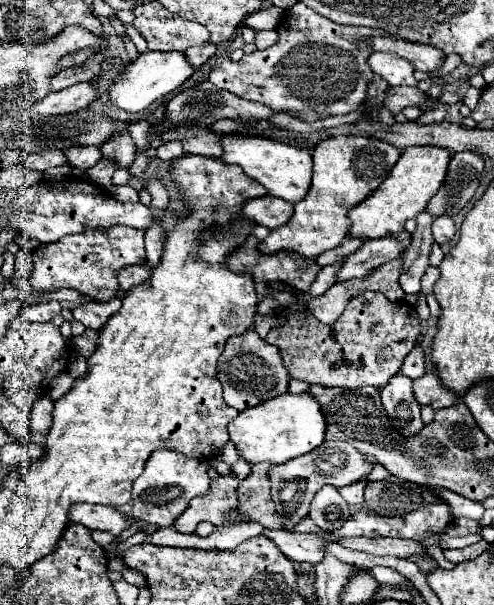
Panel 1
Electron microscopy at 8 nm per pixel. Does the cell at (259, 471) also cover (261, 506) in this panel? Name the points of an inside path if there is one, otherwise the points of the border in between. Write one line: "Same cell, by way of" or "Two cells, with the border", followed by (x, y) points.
Same cell, by way of (259, 489)

